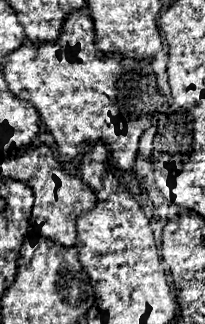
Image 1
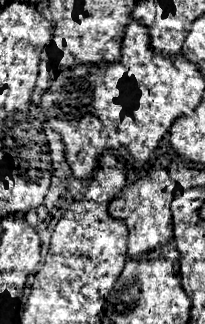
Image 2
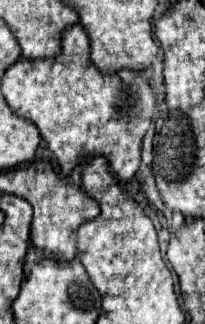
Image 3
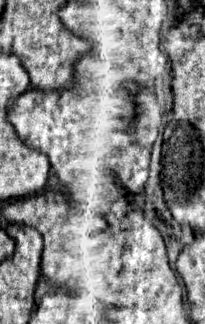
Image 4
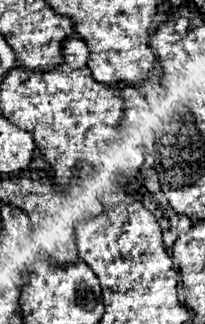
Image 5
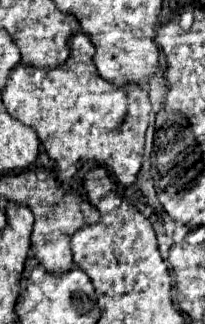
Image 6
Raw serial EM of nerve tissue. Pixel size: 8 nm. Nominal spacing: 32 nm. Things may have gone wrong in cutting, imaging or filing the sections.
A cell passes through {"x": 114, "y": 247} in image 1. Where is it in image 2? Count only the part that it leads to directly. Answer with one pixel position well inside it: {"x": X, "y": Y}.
{"x": 87, "y": 252}

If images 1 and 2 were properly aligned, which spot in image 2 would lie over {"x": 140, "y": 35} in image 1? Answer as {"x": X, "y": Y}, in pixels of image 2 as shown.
{"x": 72, "y": 40}

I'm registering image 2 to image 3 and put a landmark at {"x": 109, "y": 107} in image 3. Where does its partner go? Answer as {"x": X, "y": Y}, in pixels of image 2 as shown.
{"x": 97, "y": 105}

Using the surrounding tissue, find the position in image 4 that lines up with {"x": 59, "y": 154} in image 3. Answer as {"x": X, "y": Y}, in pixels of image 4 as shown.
{"x": 70, "y": 182}

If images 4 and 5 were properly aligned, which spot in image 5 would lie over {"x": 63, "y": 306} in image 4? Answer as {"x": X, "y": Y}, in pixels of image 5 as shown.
{"x": 56, "y": 273}

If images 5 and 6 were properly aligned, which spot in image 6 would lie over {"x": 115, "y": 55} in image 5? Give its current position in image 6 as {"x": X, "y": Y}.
{"x": 120, "y": 50}

